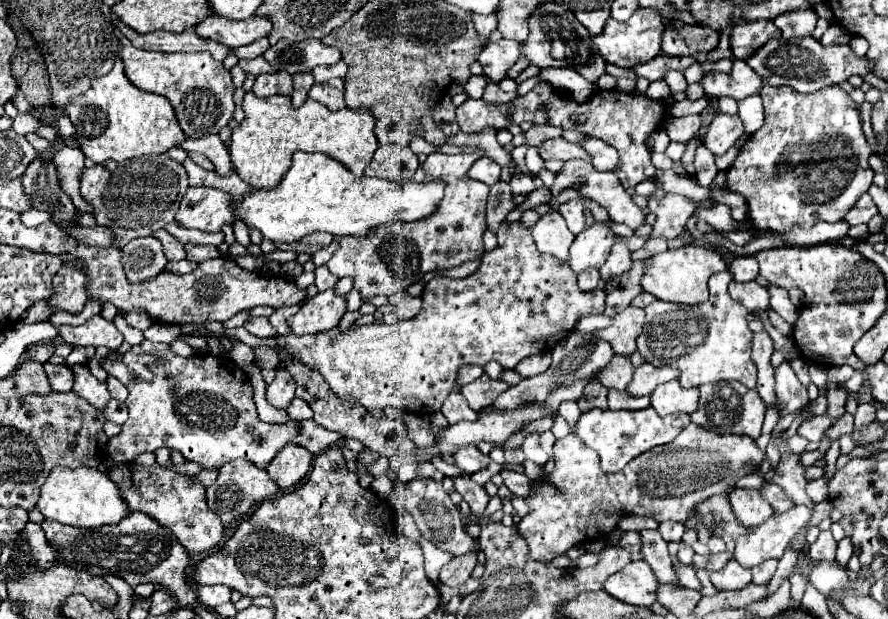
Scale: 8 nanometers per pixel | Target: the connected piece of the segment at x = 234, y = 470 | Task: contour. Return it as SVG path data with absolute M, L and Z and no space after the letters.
M238 459L234 463L226 463L226 467L220 469L216 483L206 489L206 503L208 503L210 511L214 511L220 517L220 521L226 525L230 521L242 519L242 515L246 515L250 509L254 509L264 499L274 497L276 493L278 493L278 487L270 481L270 477L264 469L258 469L252 463Z

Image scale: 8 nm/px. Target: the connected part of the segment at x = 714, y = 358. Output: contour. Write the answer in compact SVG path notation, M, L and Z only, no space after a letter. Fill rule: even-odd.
M728 271L710 277L710 297L706 303L690 307L666 301L654 301L646 307L646 325L638 341L642 357L656 365L672 365L682 371L682 387L700 387L714 381L740 381L756 387L756 367L750 359L752 331L748 329L748 311L728 295L732 275Z

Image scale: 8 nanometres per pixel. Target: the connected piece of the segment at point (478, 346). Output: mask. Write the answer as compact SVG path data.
M504 219L496 233L498 245L494 251L484 253L478 271L466 279L436 275L424 287L422 307L412 319L400 319L394 325L354 325L346 331L346 335L342 335L342 339L338 339L338 329L322 335L276 337L278 349L320 371L334 393L358 399L358 403L362 403L368 411L394 407L410 413L438 413L444 399L456 385L456 373L464 363L486 365L488 361L498 361L502 367L514 369L522 359L550 351L574 329L580 317L604 313L604 291L600 287L580 291L576 273L568 267L568 263L554 259L554 255L538 253L530 233L532 227Z

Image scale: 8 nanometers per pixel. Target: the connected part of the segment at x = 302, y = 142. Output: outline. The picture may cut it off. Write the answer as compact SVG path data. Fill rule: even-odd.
M252 91L244 97L246 119L238 129L232 131L230 157L236 173L258 189L274 189L282 175L292 165L292 155L296 151L306 153L326 153L336 161L342 161L354 175L362 177L364 169L372 161L378 141L374 135L374 115L370 109L340 109L330 111L318 101L308 99L302 107L294 109L288 95L256 97Z

